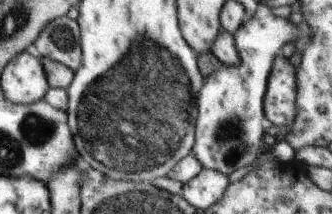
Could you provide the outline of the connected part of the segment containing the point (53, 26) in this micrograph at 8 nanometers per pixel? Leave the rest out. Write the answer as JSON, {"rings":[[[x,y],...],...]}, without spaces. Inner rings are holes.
{"rings":[[[62,16],[52,20],[34,42],[43,58],[48,58],[75,72],[82,63],[80,30],[76,20]]]}

